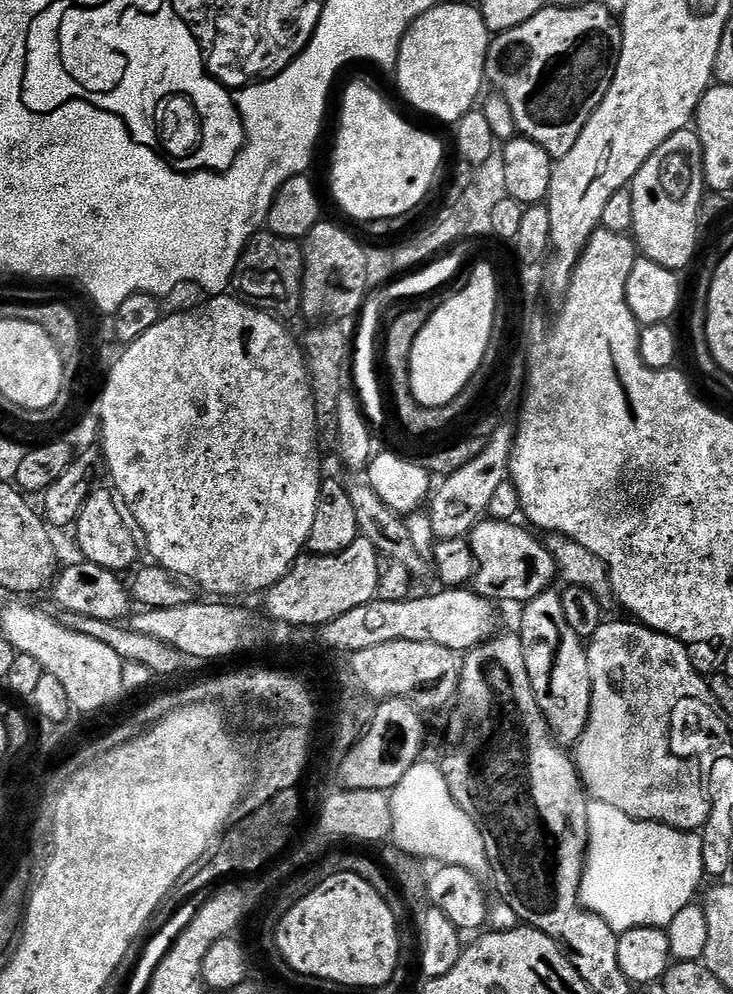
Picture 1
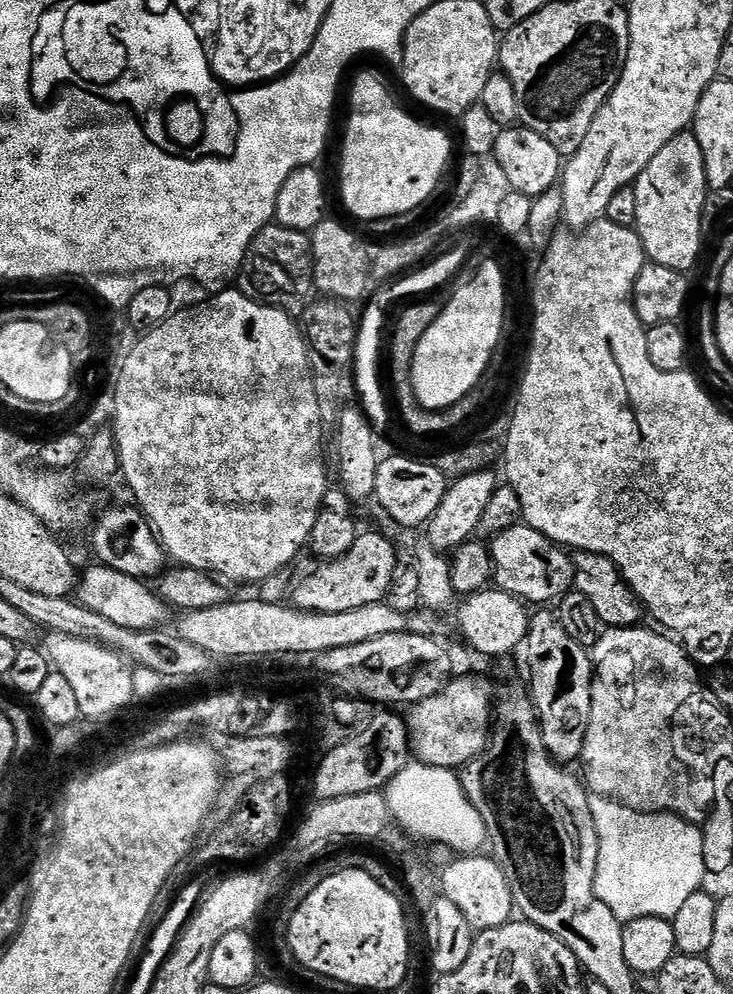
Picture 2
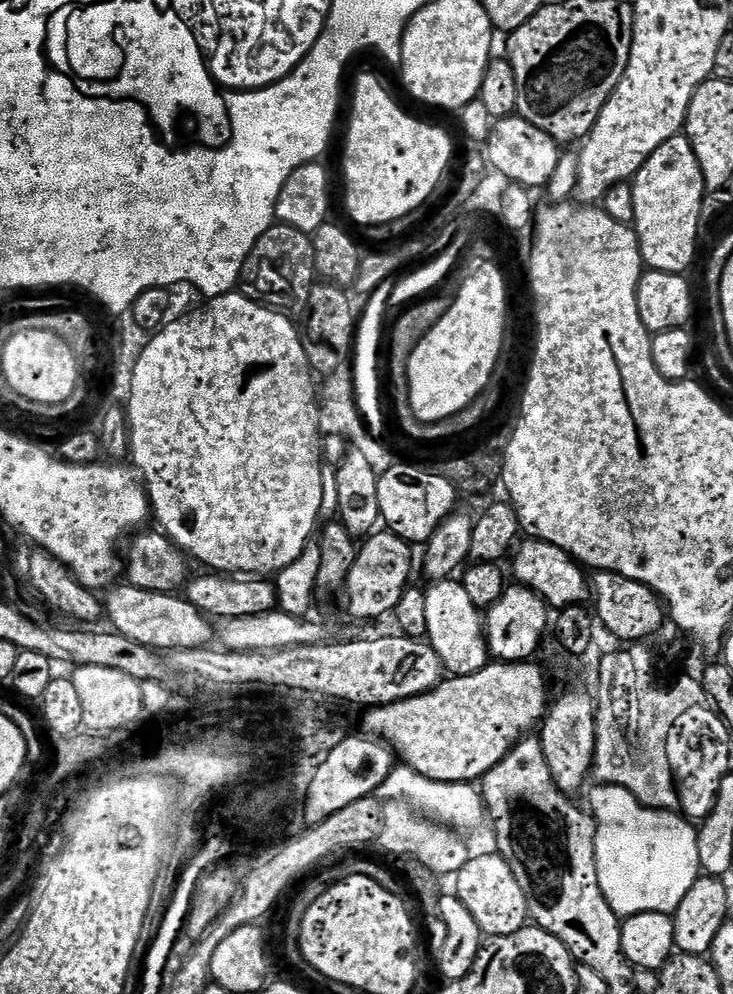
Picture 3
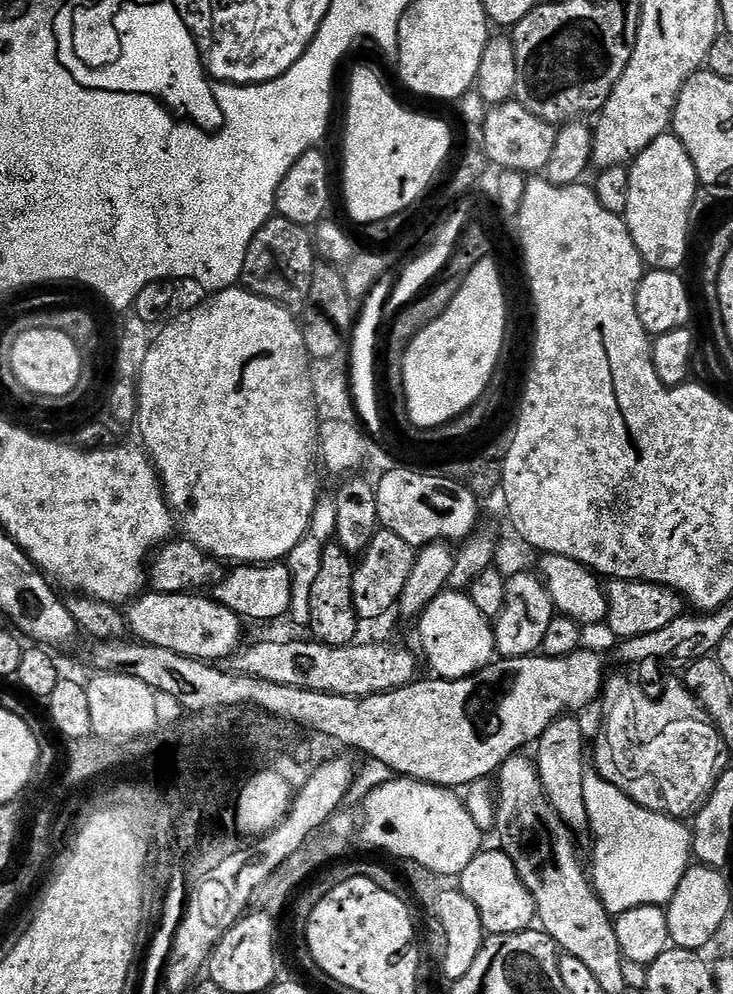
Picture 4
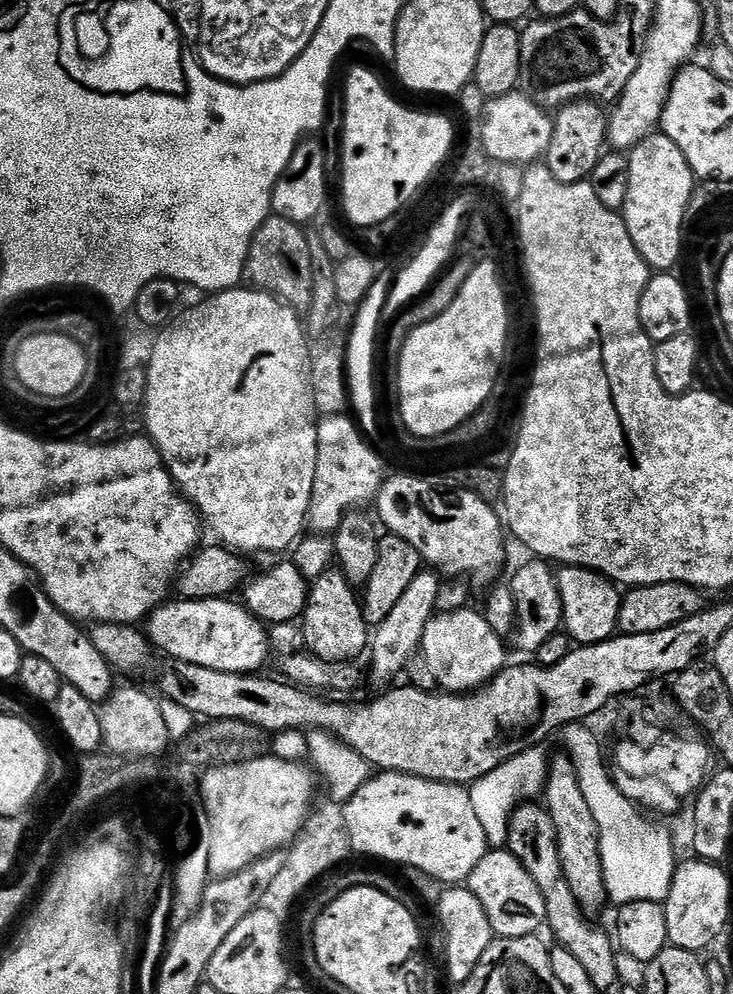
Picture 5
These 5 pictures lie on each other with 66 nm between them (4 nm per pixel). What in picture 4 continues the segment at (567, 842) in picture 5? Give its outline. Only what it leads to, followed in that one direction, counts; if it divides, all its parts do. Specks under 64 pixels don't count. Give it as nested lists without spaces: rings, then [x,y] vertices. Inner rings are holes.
[[[576,718],[555,720],[535,745],[534,759],[544,793],[548,796],[550,806],[558,810],[558,818],[566,822],[573,833],[588,832],[590,825],[586,814],[586,794],[584,793],[584,728]]]

